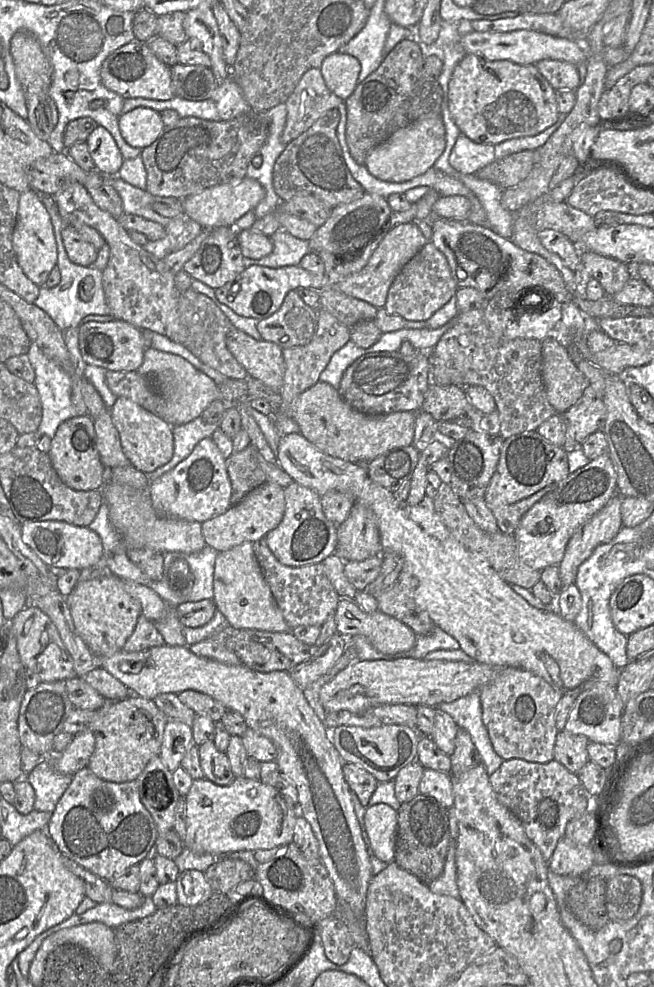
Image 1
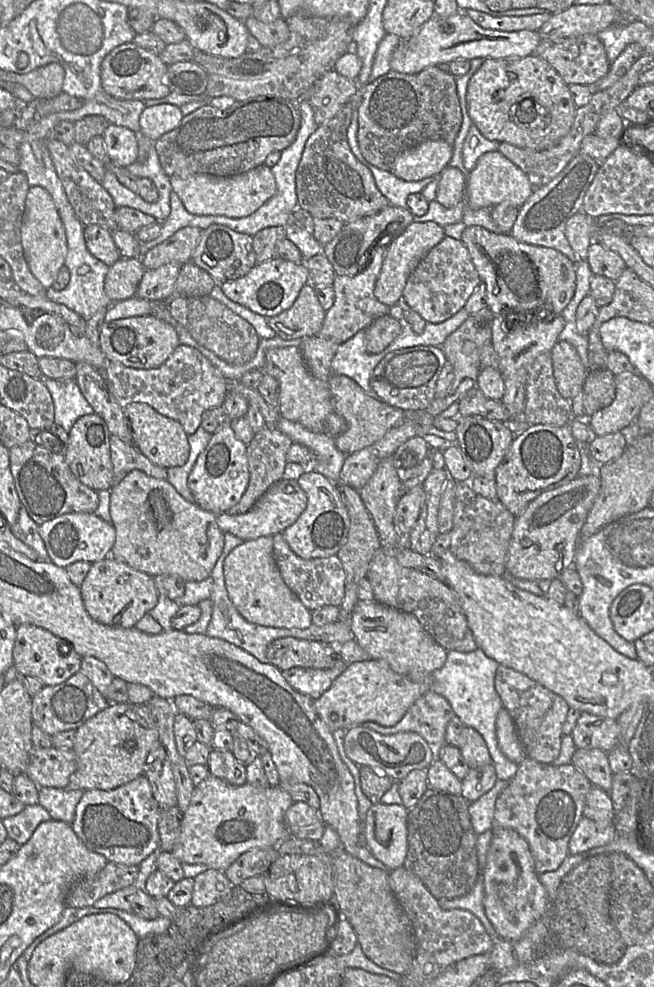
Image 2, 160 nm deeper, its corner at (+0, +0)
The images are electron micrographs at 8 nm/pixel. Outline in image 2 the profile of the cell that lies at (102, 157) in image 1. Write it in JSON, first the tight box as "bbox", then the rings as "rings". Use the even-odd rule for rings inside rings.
{"bbox":[102,124,138,167],"rings":[[[110,124],[102,134],[110,161],[128,167],[138,158],[138,141],[135,132],[124,127]]]}

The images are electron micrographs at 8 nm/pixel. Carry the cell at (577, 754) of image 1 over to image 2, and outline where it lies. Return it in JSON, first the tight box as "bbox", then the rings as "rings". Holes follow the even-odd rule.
{"bbox":[571,749,613,793],"rings":[[[576,749],[571,764],[579,769],[593,786],[610,793],[613,772],[609,765],[607,752],[599,749]]]}

